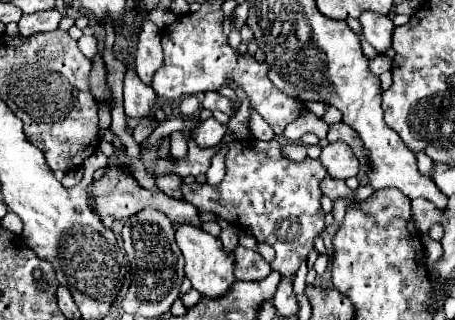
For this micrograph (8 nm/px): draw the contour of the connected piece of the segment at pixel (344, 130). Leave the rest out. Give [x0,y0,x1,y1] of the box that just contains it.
[327,121,367,185]

